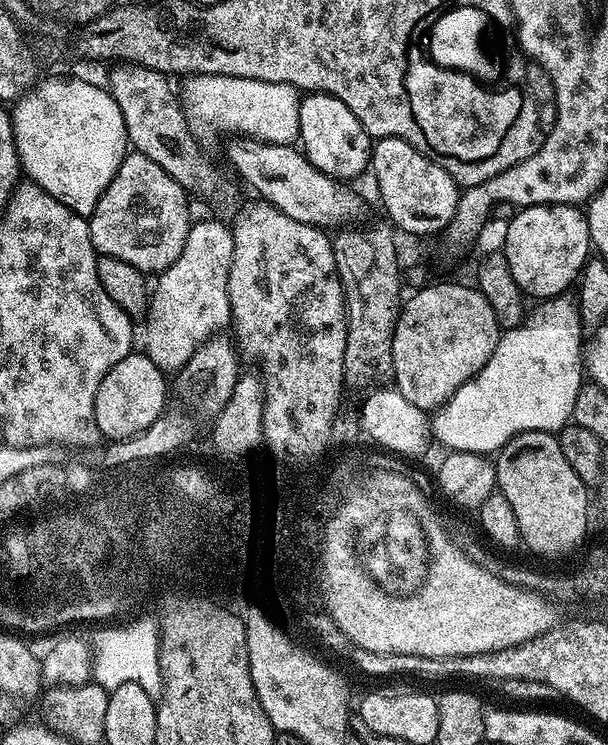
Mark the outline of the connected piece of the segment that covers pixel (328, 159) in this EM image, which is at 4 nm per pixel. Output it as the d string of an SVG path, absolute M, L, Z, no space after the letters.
M324 92L305 95L300 101L300 134L304 157L322 174L331 176L337 182L349 182L355 176L367 173L372 159L373 137L369 136L350 114L350 110L338 98Z

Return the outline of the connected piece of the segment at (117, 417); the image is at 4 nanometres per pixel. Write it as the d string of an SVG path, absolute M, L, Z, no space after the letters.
M139 350L129 352L126 358L122 358L122 362L111 368L106 378L102 378L102 386L98 386L98 394L94 398L94 422L98 426L100 436L106 438L105 441L128 440L131 436L145 432L159 416L164 415L166 411L164 403L168 400L168 384L164 381L164 376L166 376L165 369L159 368L147 354Z

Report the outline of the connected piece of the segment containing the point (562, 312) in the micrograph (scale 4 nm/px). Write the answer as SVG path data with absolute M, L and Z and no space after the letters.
M563 295L553 296L551 300L535 306L537 308L525 315L519 328L501 331L498 346L494 346L494 354L490 354L486 366L482 366L472 380L466 381L450 399L431 413L430 432L435 443L437 440L445 444L445 449L454 452L495 454L518 434L555 433L572 420L574 398L578 398L582 383L582 321L578 315L578 304L575 299Z

